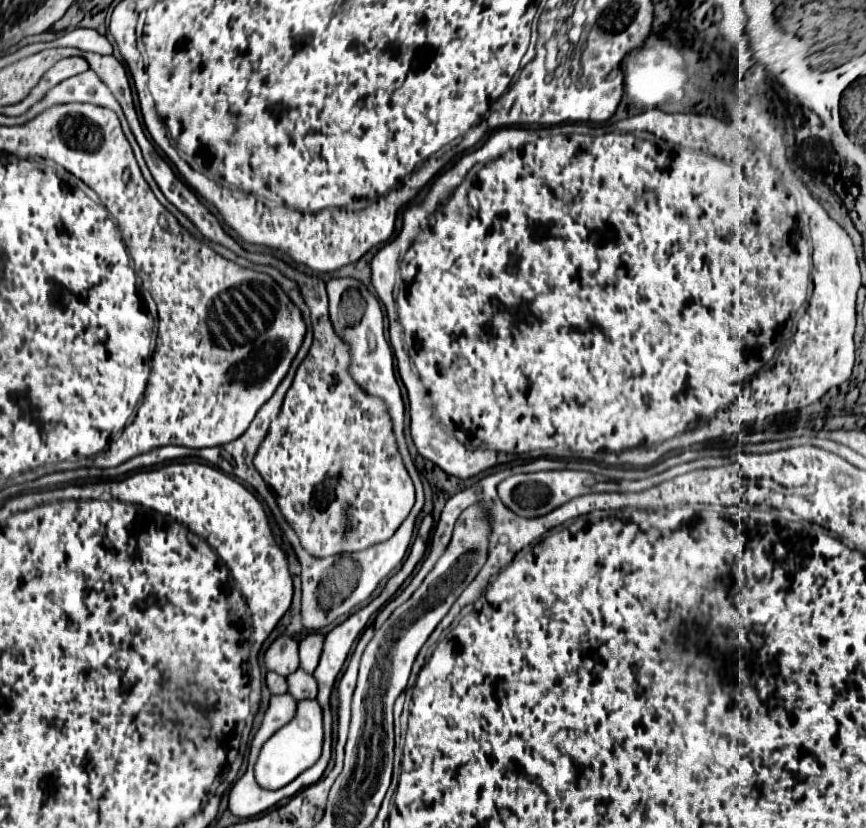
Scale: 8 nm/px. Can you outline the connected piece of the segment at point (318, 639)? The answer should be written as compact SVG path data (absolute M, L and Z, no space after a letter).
M311 633L307 635L301 643L299 643L299 657L301 657L301 667L309 673L315 671L317 663L319 663L319 657L321 657L321 651L323 651L323 641L325 641L325 635L321 633Z

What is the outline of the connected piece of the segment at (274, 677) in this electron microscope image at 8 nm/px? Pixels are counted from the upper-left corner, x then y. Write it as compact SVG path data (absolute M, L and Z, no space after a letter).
M269 671L267 673L267 687L273 695L281 695L281 693L287 693L287 683L285 683L285 677L283 675L277 675L275 671Z

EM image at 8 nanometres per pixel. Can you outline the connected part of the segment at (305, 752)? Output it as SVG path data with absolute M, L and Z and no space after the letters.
M305 699L299 701L297 715L291 723L281 727L261 749L257 765L255 765L255 777L257 783L265 789L281 789L287 783L291 783L297 775L301 775L305 769L313 767L317 759L321 757L323 747L323 711L317 699Z

